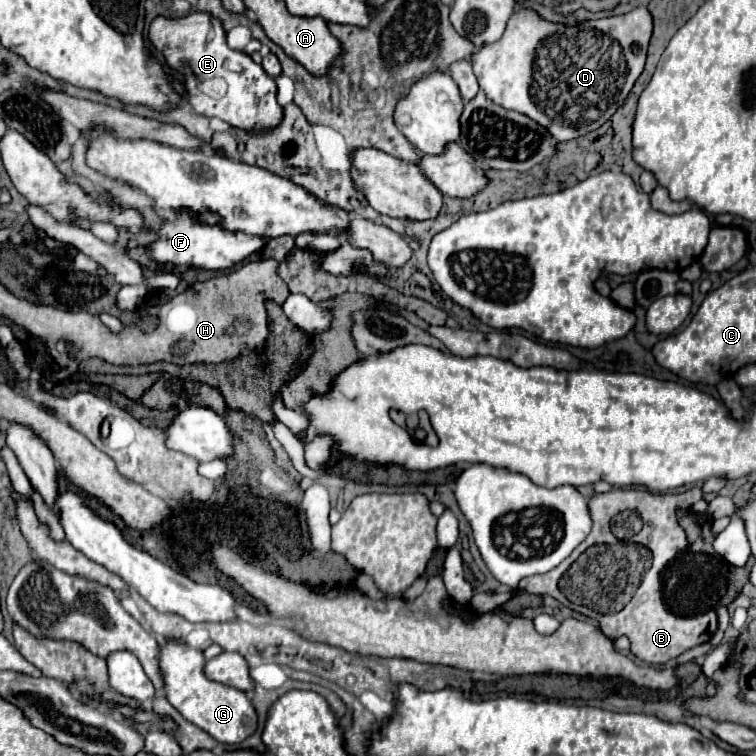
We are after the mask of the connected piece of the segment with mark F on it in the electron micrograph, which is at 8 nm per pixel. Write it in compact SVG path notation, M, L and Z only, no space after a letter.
M176 211L176 215L178 221L166 221L160 229L160 239L150 245L150 255L158 263L192 265L200 269L228 269L264 245L262 239L254 235L232 233L212 225L194 225L194 215L190 211Z

